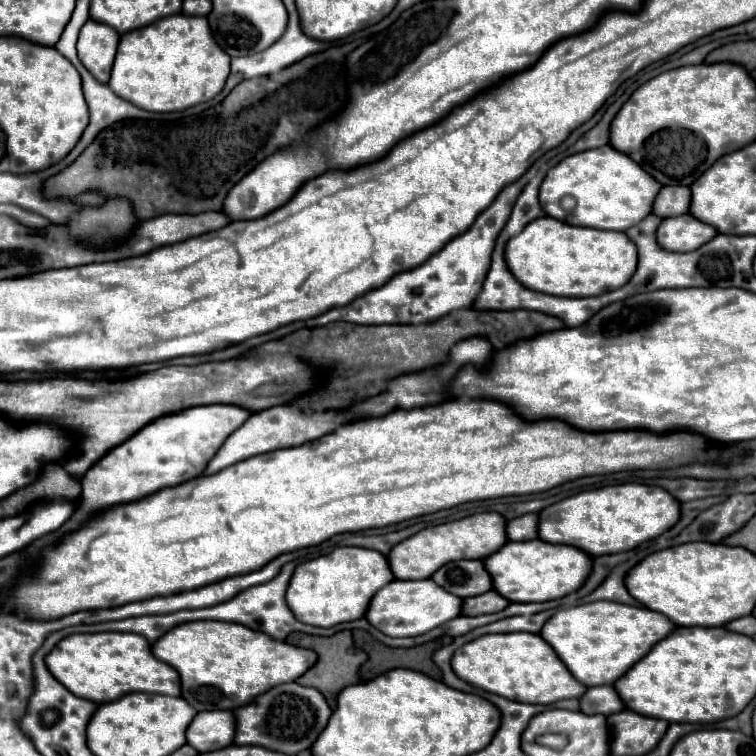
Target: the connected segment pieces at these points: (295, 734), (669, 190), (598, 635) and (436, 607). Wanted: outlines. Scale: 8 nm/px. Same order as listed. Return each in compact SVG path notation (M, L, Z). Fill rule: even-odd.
M299 683L277 685L261 697L257 697L247 707L237 709L235 713L235 745L259 745L285 755L297 755L299 751L309 749L317 741L321 731L327 727L327 721L331 717L331 709L321 691L313 687L303 687Z
M677 185L677 187L663 187L657 195L657 201L653 203L653 213L667 219L689 213L691 205L691 193L689 187Z
M595 601L557 611L541 629L541 637L555 649L577 681L585 687L593 687L613 685L673 629L675 625L663 613L647 607Z
M395 579L389 585L385 585L381 591L377 591L377 597L369 603L367 619L371 625L381 629L389 637L417 637L423 635L461 613L461 599L453 597L453 593L445 593L433 579L421 579L421 581L401 581Z

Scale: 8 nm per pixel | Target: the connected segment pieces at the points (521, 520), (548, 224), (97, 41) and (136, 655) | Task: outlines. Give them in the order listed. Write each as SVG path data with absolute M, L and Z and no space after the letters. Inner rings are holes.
M527 513L507 523L507 535L511 541L529 541L539 537L539 515Z
M541 217L507 243L505 259L515 279L529 289L543 293L549 289L551 295L561 297L591 297L627 285L637 269L639 253L621 231L573 227L553 217Z
M91 19L83 25L83 29L79 33L77 55L79 55L81 63L87 67L87 71L99 83L109 81L117 43L119 43L119 37L117 37L117 33L113 33L113 29L109 29L105 25L97 25Z
M93 633L69 635L61 639L45 657L53 677L73 695L95 703L111 703L127 693L157 693L181 697L181 677L163 661L155 659L149 641L139 633Z

